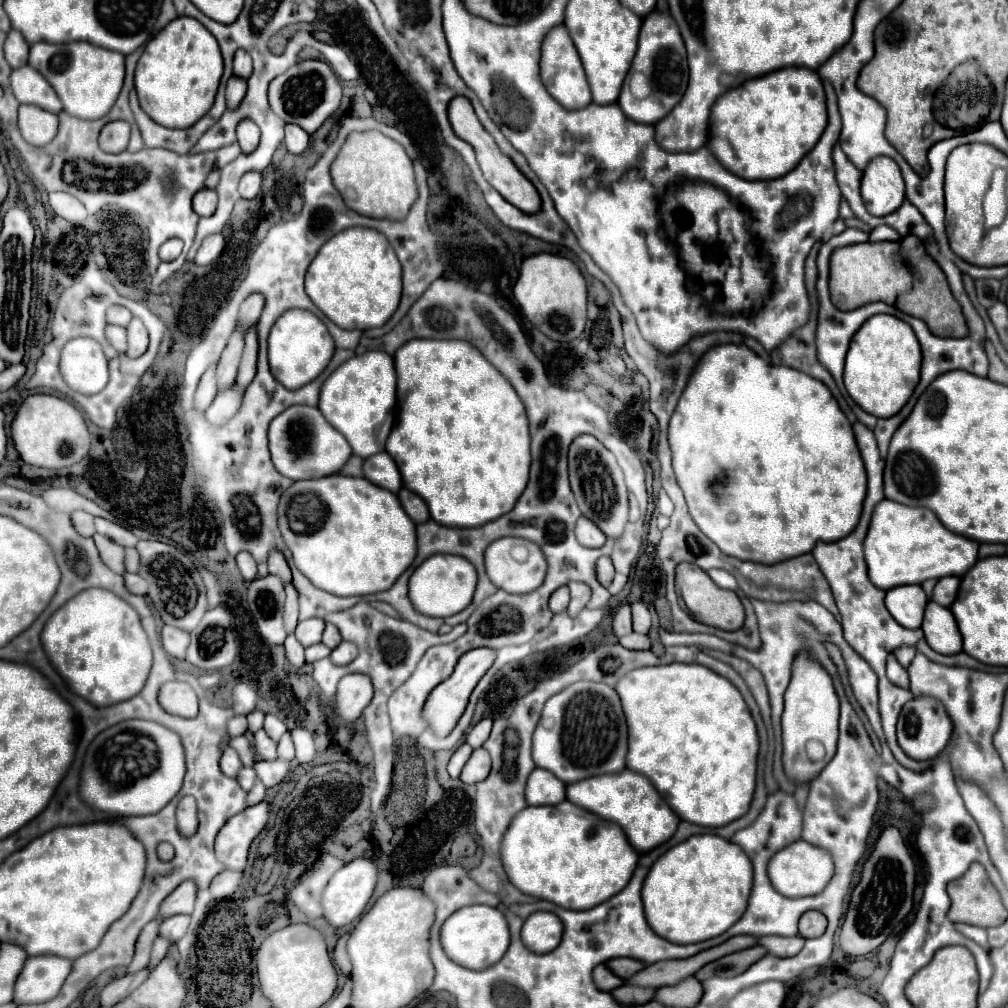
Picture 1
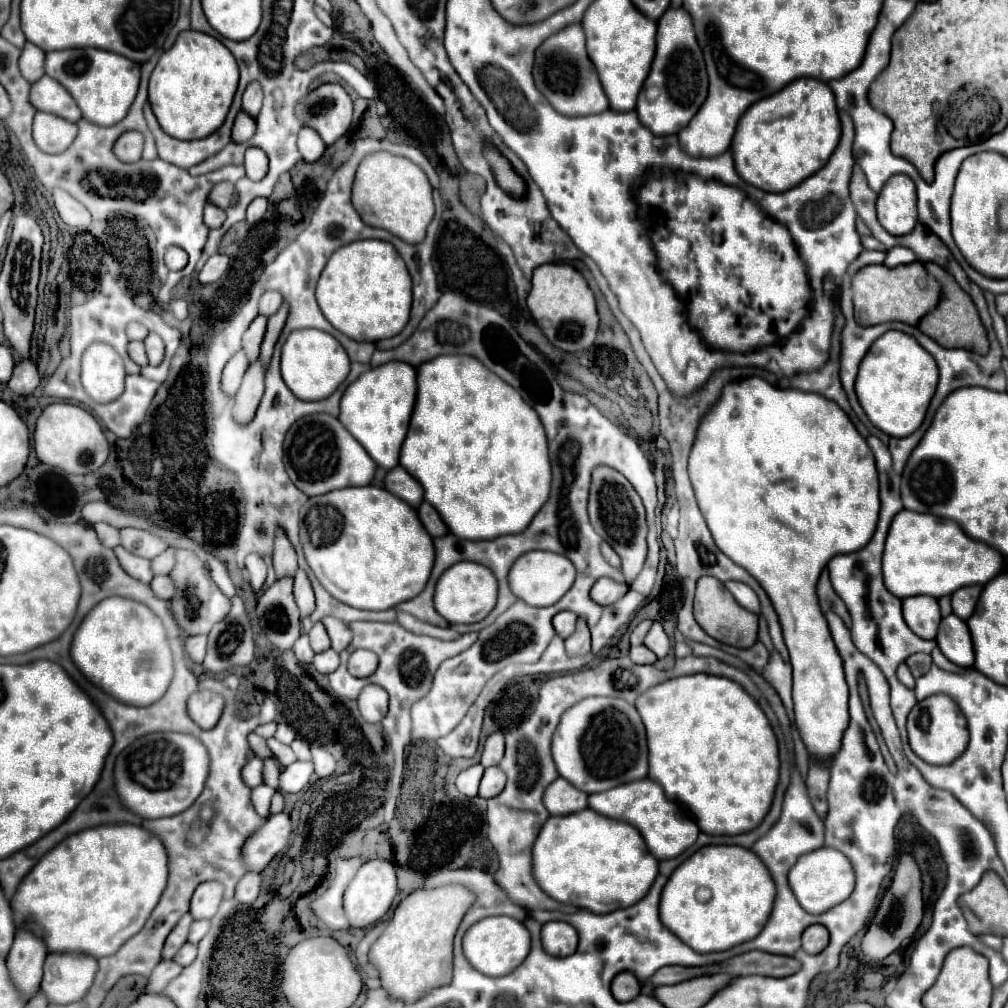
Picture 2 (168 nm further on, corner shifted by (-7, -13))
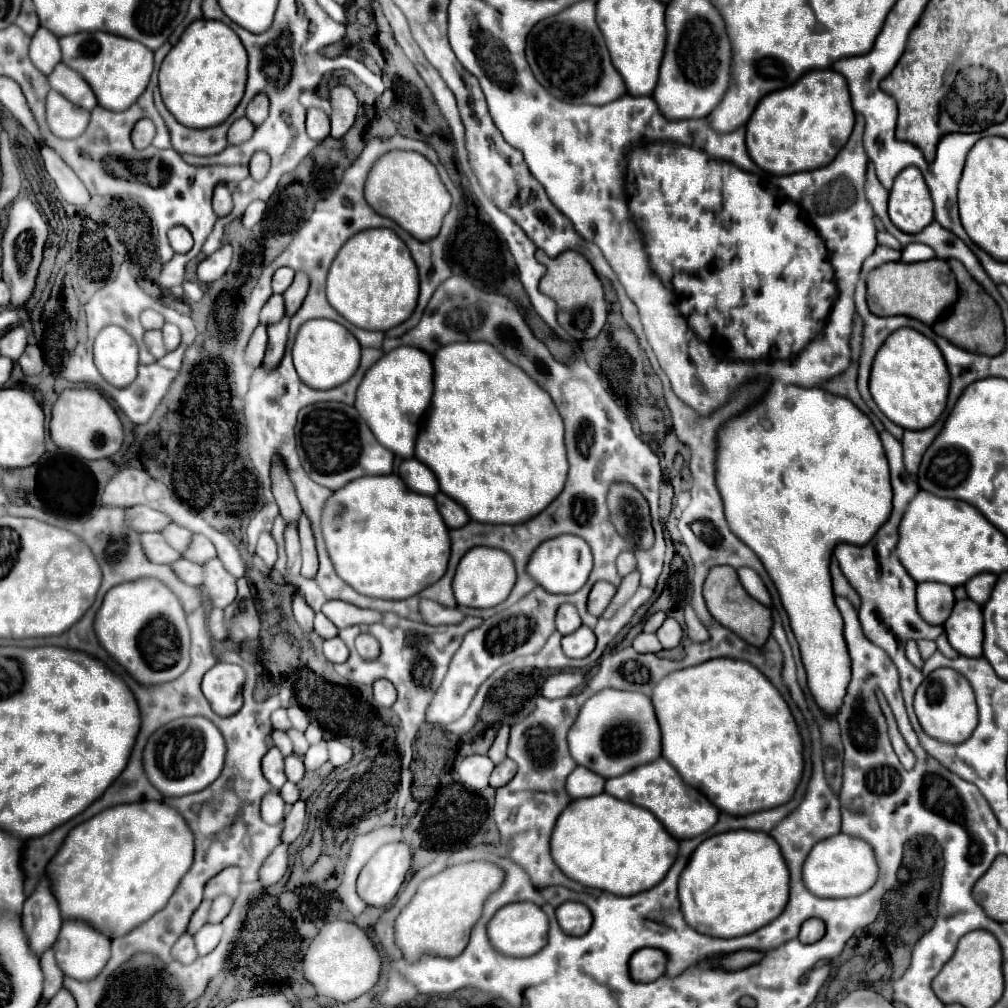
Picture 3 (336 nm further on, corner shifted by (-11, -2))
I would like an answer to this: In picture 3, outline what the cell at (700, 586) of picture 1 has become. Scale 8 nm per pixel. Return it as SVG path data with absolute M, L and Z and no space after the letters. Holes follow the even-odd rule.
M713 566L709 570L709 576L703 584L703 598L705 604L711 612L711 616L723 624L725 628L729 628L731 632L735 632L739 638L743 638L747 644L751 646L763 646L765 640L769 638L769 630L773 626L771 622L771 610L763 604L759 604L757 600L753 600L745 588L741 586L737 572L731 566Z

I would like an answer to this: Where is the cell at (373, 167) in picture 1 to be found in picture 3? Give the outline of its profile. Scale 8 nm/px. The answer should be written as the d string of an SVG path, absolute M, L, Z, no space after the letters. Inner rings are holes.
M391 150L373 164L365 182L365 198L377 214L395 220L417 240L435 238L443 216L451 208L451 196L443 186L437 168L425 156L407 150Z

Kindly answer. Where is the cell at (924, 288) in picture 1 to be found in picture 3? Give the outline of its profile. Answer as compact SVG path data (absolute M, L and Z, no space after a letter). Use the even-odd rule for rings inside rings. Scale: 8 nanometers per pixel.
M947 260L953 274L957 274L957 286L959 286L959 298L953 304L953 308L933 324L933 332L947 338L955 346L961 346L971 352L995 356L1005 346L1005 326L1001 320L1001 310L995 304L995 300L971 278L971 274L965 270L965 266L959 260Z

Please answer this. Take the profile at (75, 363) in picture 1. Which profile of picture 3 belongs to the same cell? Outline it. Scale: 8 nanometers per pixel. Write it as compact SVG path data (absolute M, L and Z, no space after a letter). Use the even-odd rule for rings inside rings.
M105 326L93 344L95 366L115 388L129 386L137 376L137 344L119 326Z

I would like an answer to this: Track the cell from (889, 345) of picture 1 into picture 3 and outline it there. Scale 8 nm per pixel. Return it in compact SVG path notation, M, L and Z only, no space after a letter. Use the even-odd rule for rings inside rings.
M899 328L887 336L887 342L883 342L879 354L875 354L869 390L879 410L897 426L909 430L929 428L945 410L949 392L949 372L943 354L939 354L935 342L921 332Z

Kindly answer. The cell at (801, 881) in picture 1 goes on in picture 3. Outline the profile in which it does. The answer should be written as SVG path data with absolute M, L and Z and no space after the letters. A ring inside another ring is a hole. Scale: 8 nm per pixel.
M837 834L817 842L803 862L803 884L811 894L819 898L859 896L867 892L875 884L875 880L877 880L877 862L871 846L847 834Z

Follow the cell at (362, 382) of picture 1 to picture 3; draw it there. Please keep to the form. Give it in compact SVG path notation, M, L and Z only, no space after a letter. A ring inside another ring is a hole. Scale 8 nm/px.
M399 346L377 360L363 376L355 410L367 422L375 438L399 458L411 458L415 452L415 434L421 424L421 416L427 410L433 394L433 366L431 356L411 346Z

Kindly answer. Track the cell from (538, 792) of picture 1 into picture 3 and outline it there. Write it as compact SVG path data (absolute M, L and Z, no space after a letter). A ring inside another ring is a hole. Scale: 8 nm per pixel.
M577 766L569 774L565 782L565 790L571 796L571 800L577 800L577 798L589 798L589 796L601 794L603 784L605 784L605 778L601 778L599 774L593 774L591 770L585 770L583 766Z

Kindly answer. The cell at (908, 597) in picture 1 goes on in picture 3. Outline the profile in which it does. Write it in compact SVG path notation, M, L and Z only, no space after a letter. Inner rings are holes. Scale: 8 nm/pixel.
M939 582L917 584L917 610L919 616L929 624L943 624L955 604L953 588Z

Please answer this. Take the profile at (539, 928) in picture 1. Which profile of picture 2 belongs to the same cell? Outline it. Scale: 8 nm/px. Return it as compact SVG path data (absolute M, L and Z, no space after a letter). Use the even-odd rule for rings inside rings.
M549 921L543 925L543 947L547 949L547 953L557 955L557 957L565 957L571 955L577 947L579 935L575 931L575 927L571 927L565 921Z

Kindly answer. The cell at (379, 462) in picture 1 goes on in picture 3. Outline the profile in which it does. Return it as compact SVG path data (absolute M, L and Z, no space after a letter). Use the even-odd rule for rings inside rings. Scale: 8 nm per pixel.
M415 458L401 462L399 476L407 484L407 488L411 488L411 490L415 490L419 494L435 496L439 492L439 484L437 484L435 474L425 464L417 462Z

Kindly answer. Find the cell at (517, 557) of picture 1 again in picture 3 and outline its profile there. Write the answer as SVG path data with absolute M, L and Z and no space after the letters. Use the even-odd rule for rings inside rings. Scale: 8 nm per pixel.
M567 534L545 540L531 554L527 562L527 574L537 582L537 586L547 590L549 594L573 594L587 582L591 566L593 566L593 556L587 542L583 542L583 538Z

